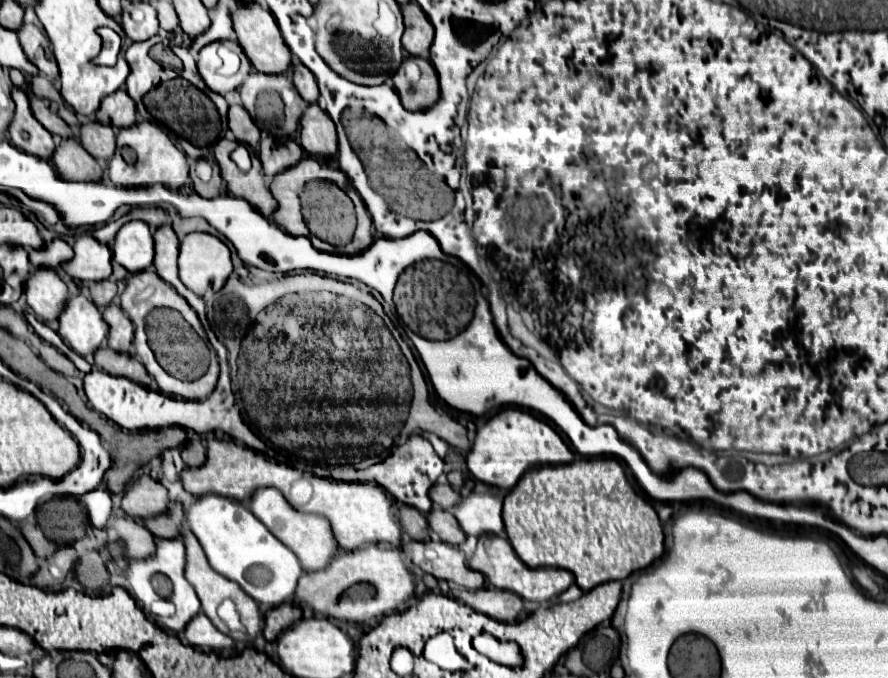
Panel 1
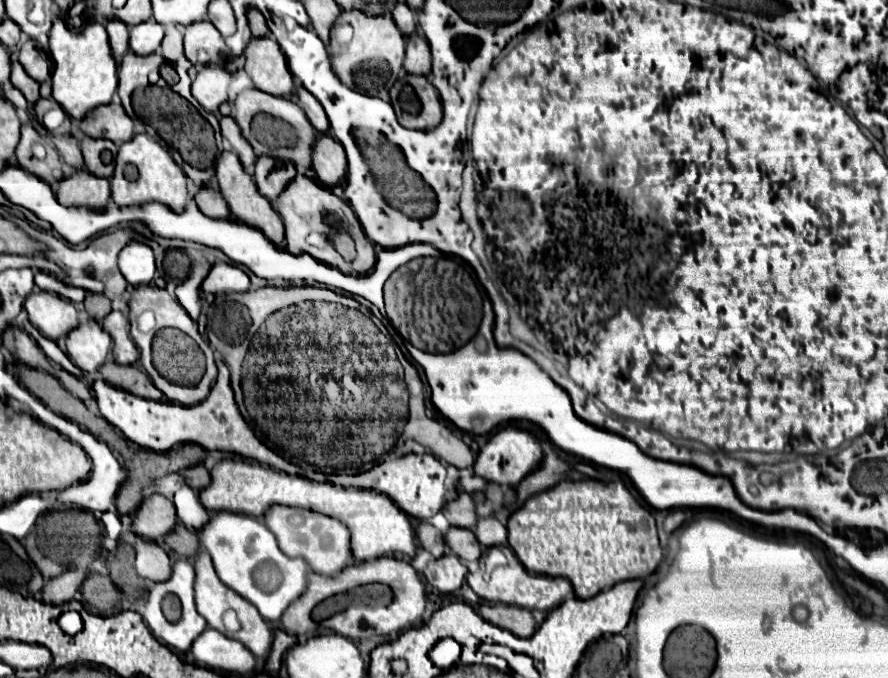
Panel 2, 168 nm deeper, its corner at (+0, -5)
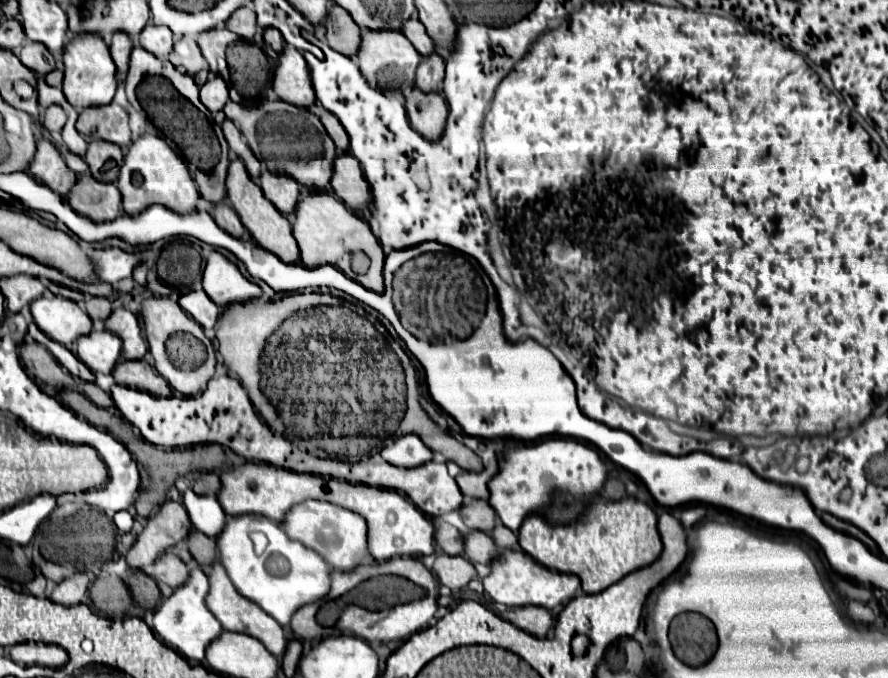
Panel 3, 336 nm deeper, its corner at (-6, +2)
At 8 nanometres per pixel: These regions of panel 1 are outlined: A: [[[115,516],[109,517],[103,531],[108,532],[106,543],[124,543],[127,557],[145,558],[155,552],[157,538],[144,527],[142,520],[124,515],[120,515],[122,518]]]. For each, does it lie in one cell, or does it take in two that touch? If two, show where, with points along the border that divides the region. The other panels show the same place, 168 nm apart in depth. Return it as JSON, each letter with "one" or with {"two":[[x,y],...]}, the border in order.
{"A":"one"}

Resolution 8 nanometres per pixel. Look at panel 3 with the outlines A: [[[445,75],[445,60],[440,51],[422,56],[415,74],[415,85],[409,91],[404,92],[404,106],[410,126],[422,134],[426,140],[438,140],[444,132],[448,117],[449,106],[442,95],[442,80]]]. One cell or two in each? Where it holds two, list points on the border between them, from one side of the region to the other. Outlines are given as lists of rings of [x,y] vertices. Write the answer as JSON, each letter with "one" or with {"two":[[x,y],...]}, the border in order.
{"A":{"two":[[414,85],[425,92],[435,90],[441,93]]}}

